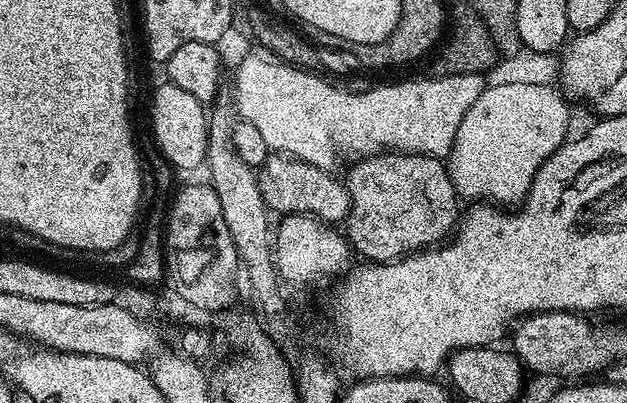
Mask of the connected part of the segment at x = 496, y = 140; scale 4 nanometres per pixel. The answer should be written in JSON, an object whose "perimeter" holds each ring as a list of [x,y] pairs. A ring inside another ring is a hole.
{"perimeter":[[[512,83],[507,86],[493,87],[488,86],[479,95],[479,99],[475,99],[475,103],[467,111],[467,115],[463,115],[463,119],[459,123],[459,131],[453,140],[453,150],[449,152],[447,158],[447,168],[449,170],[449,178],[453,181],[453,186],[457,189],[458,198],[469,200],[469,203],[492,203],[498,207],[517,207],[525,200],[525,196],[529,193],[531,183],[535,179],[535,175],[539,171],[539,167],[543,167],[543,163],[556,149],[560,149],[565,144],[569,133],[569,105],[560,92],[555,91],[556,88],[552,84],[535,86],[534,84]]]}

